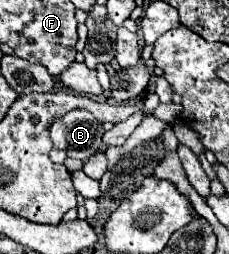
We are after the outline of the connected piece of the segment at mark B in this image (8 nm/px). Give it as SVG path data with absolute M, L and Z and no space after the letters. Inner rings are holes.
M73 109L67 115L63 115L61 119L57 119L51 125L51 141L55 145L55 149L61 149L67 153L67 157L73 159L81 159L87 161L91 155L95 155L101 147L101 137L103 137L103 125L85 109Z

